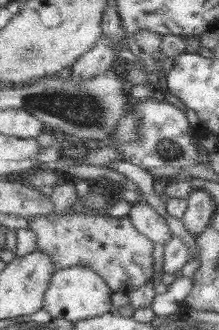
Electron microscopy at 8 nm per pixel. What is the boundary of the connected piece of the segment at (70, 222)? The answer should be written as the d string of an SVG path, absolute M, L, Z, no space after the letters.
M83 212L67 214L51 214L48 216L37 216L30 221L30 228L38 236L38 251L52 257L57 271L69 267L82 266L92 268L109 283L109 288L114 293L130 295L133 291L143 288L154 279L153 267L155 267L155 243L139 232L130 216L113 217L101 214Z

